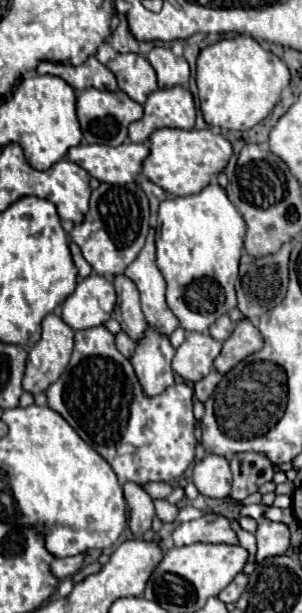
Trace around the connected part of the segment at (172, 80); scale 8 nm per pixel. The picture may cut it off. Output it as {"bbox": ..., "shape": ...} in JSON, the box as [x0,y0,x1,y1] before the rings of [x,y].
{"bbox":[147,47,189,89],"shape":[[[153,47],[147,59],[157,73],[161,89],[185,85],[189,81],[189,63],[183,57],[173,55],[169,47]]]}

